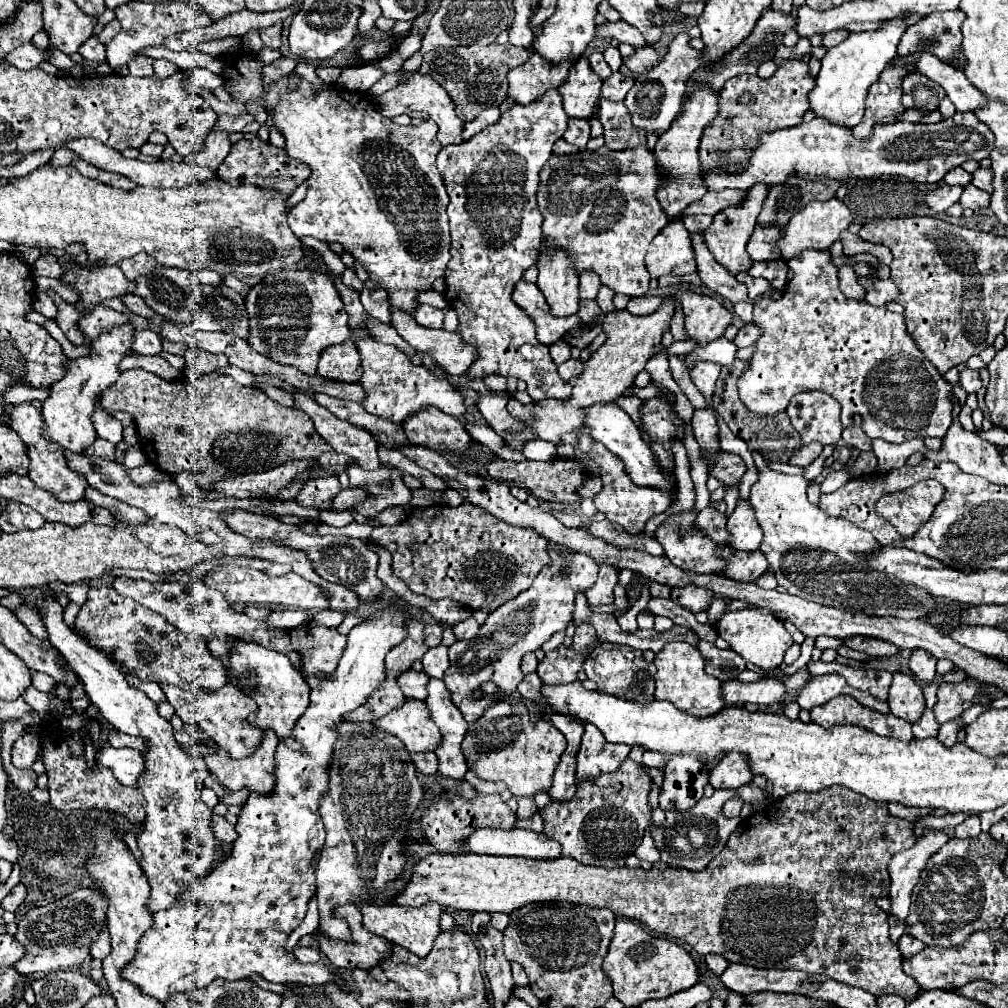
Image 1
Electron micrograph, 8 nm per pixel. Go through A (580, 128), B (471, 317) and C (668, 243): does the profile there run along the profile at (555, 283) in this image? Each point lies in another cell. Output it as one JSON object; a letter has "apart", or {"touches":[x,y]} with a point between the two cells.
{"A":"apart","B":{"touches":[538,254]},"C":"apart"}

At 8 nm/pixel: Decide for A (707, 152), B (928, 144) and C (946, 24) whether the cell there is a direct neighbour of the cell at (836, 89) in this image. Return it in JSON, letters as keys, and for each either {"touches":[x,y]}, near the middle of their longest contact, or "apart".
{"A":{"touches":[808,93]},"B":{"touches":[832,122]},"C":{"touches":[900,40]}}

